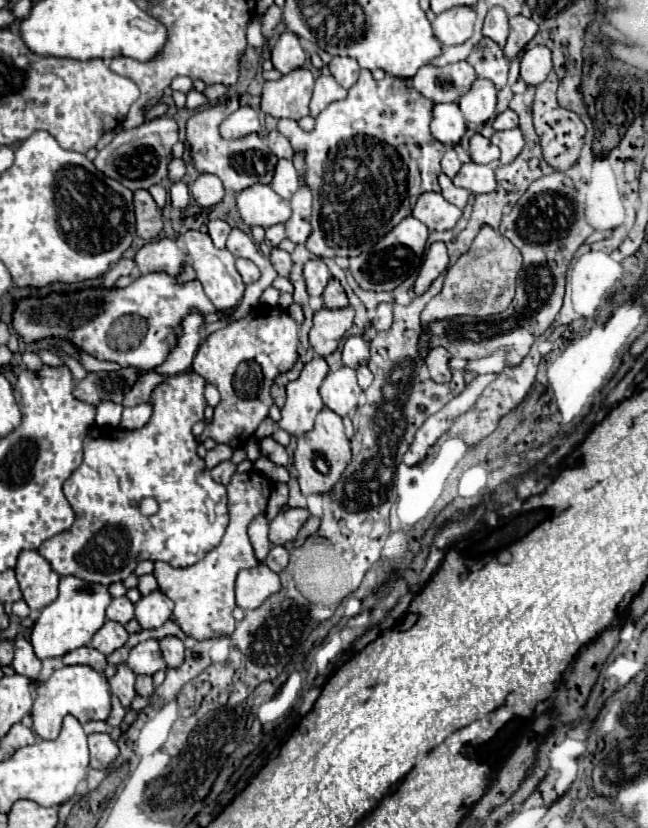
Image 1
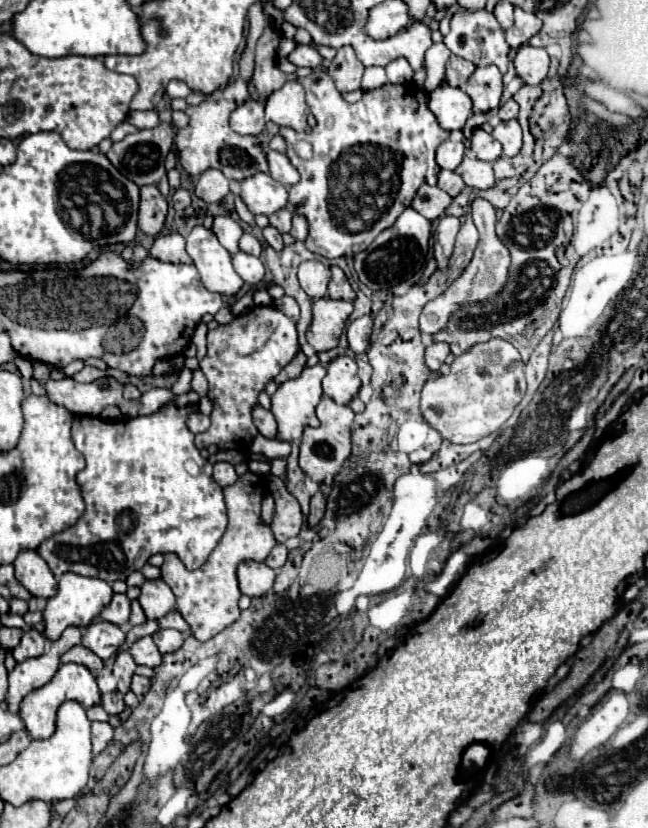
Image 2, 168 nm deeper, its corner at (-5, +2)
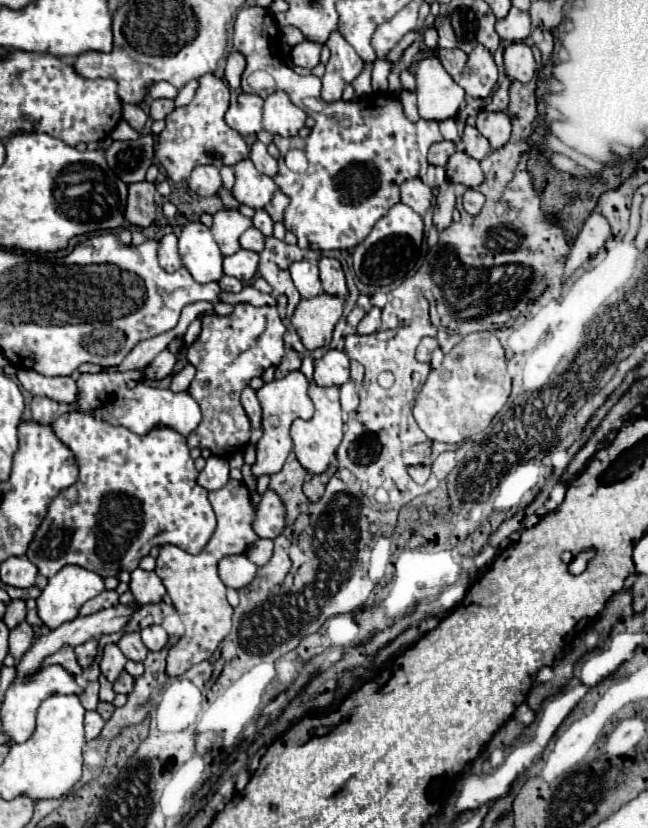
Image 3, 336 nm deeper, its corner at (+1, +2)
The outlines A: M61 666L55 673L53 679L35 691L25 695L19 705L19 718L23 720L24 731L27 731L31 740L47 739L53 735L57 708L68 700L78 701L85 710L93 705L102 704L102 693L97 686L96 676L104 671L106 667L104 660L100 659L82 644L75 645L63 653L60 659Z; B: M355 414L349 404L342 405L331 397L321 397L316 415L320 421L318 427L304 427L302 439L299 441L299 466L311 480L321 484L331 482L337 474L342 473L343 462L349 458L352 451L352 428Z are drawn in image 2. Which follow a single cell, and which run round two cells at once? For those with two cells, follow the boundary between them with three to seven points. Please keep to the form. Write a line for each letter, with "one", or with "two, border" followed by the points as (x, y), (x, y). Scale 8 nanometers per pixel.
A: two, border (62, 664), (66, 662), (82, 664), (95, 676)
B: one

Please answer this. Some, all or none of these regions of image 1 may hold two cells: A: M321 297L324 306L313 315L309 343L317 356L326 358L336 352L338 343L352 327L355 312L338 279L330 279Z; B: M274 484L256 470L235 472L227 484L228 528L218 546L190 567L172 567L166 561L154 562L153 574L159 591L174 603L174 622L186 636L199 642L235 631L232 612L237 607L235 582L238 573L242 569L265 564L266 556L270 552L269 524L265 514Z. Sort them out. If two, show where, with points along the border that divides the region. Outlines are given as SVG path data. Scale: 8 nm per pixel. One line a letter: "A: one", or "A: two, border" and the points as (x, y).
A: two, border (348, 306), (342, 308), (323, 307)
B: two, border (264, 515), (256, 516), (247, 527), (247, 535), (251, 542), (253, 555), (259, 563)

